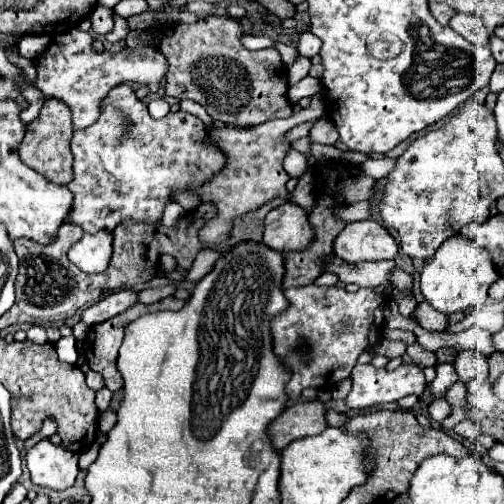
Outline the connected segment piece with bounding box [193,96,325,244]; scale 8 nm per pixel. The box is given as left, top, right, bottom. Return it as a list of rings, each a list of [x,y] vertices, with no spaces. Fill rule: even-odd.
[[[319,96],[311,98],[311,106],[303,108],[301,112],[293,114],[291,118],[285,120],[271,120],[265,124],[259,124],[255,128],[211,128],[207,130],[207,140],[205,144],[217,148],[219,152],[225,154],[227,164],[223,166],[225,170],[219,170],[211,180],[203,182],[203,186],[195,188],[193,192],[201,192],[201,202],[211,202],[217,208],[217,218],[211,220],[203,230],[199,232],[199,238],[207,244],[217,244],[229,236],[231,230],[231,220],[235,216],[243,216],[251,210],[257,210],[269,200],[275,198],[285,198],[287,190],[285,184],[289,180],[287,172],[283,170],[283,160],[289,152],[289,142],[285,140],[285,134],[305,122],[319,118],[325,112],[325,102],[321,102]]]

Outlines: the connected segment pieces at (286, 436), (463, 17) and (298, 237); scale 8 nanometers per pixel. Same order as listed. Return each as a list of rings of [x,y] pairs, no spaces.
[[[319,390],[319,398],[313,402],[299,402],[289,406],[271,426],[273,442],[277,450],[287,448],[293,440],[315,436],[327,428],[325,402],[331,400],[329,390]]]
[[[455,14],[449,22],[449,26],[461,34],[465,40],[469,40],[475,46],[489,44],[489,32],[485,30],[483,22],[473,14]]]
[[[291,202],[273,208],[265,218],[263,242],[279,252],[305,250],[315,238],[313,226],[309,224],[307,212]]]

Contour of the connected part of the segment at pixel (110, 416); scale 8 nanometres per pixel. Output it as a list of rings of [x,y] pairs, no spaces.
[[[111,409],[101,413],[99,417],[99,431],[102,433],[107,433],[115,425],[116,413]]]

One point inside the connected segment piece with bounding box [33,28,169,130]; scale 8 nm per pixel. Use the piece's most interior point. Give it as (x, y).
(70, 69)

